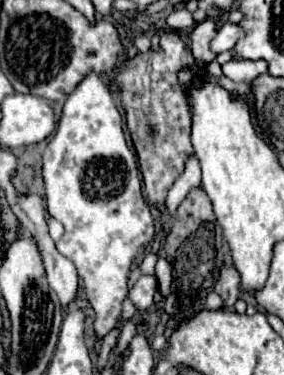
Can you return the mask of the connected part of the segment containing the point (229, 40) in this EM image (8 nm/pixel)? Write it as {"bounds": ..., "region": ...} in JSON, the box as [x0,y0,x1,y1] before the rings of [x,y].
{"bounds":[211,23,243,53],"region":[[[225,23],[217,29],[215,37],[211,39],[211,51],[215,51],[215,53],[229,51],[237,43],[237,39],[241,39],[241,37],[243,37],[243,29],[239,25]]]}

